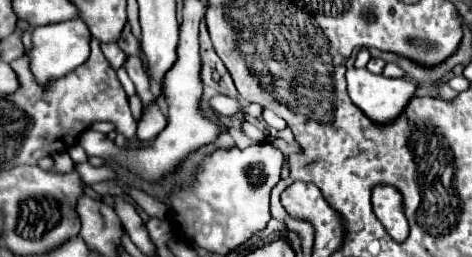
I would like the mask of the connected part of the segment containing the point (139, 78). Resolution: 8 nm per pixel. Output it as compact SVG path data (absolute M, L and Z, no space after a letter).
M128 56L124 62L124 67L135 85L137 94L141 98L142 110L144 111L152 101L156 100L156 97L150 91L149 80L144 72L142 62L137 56Z

